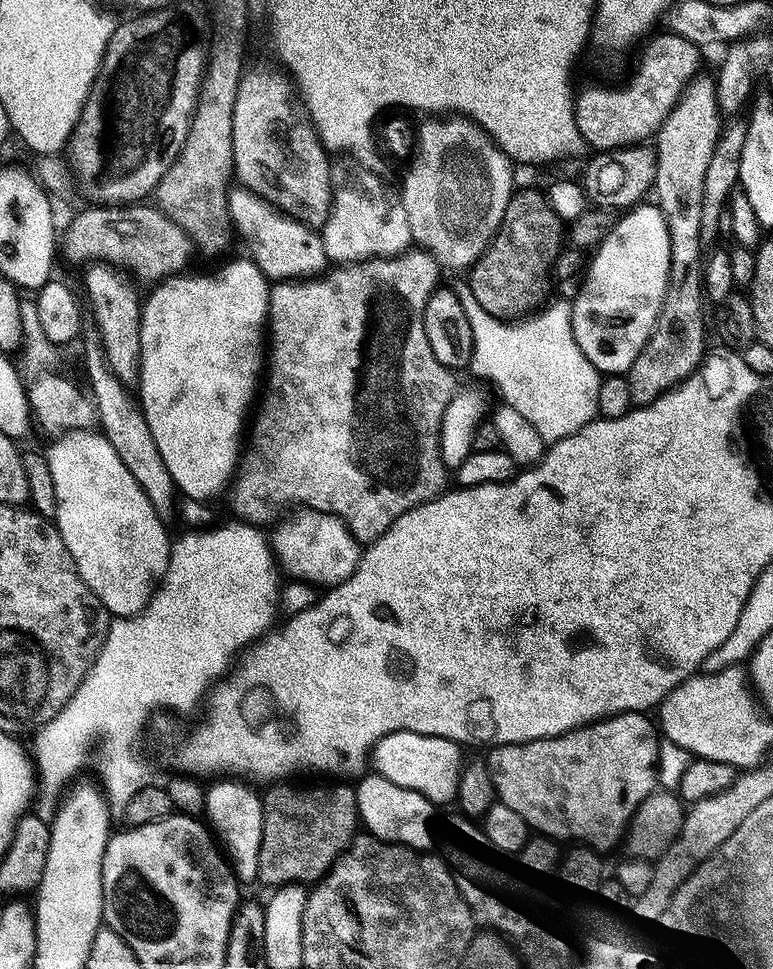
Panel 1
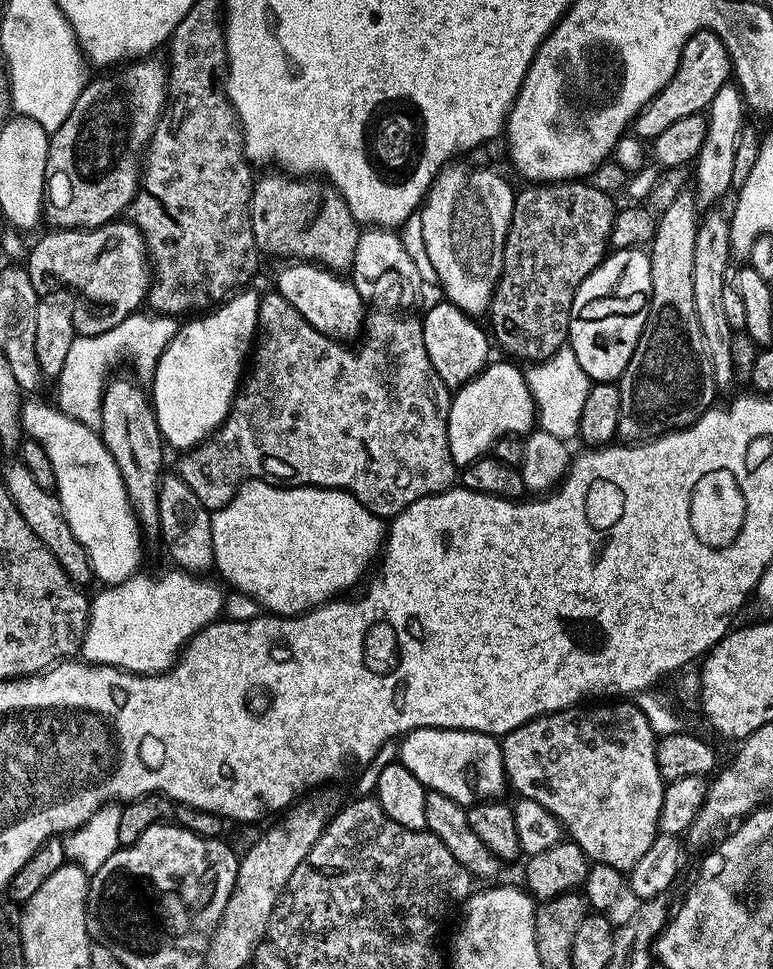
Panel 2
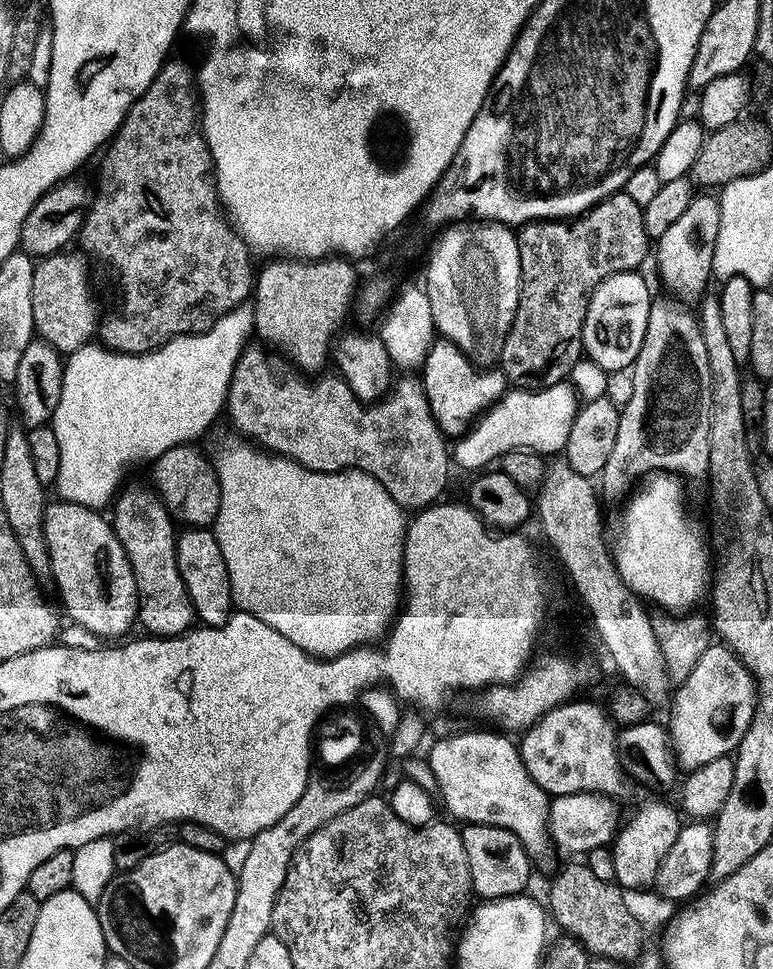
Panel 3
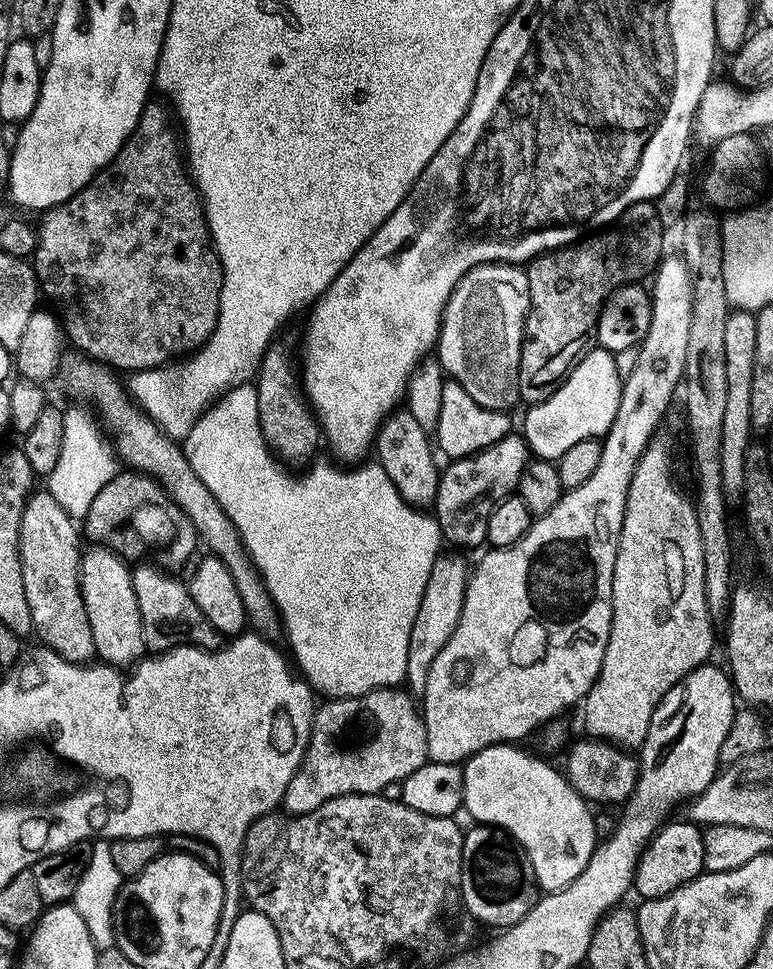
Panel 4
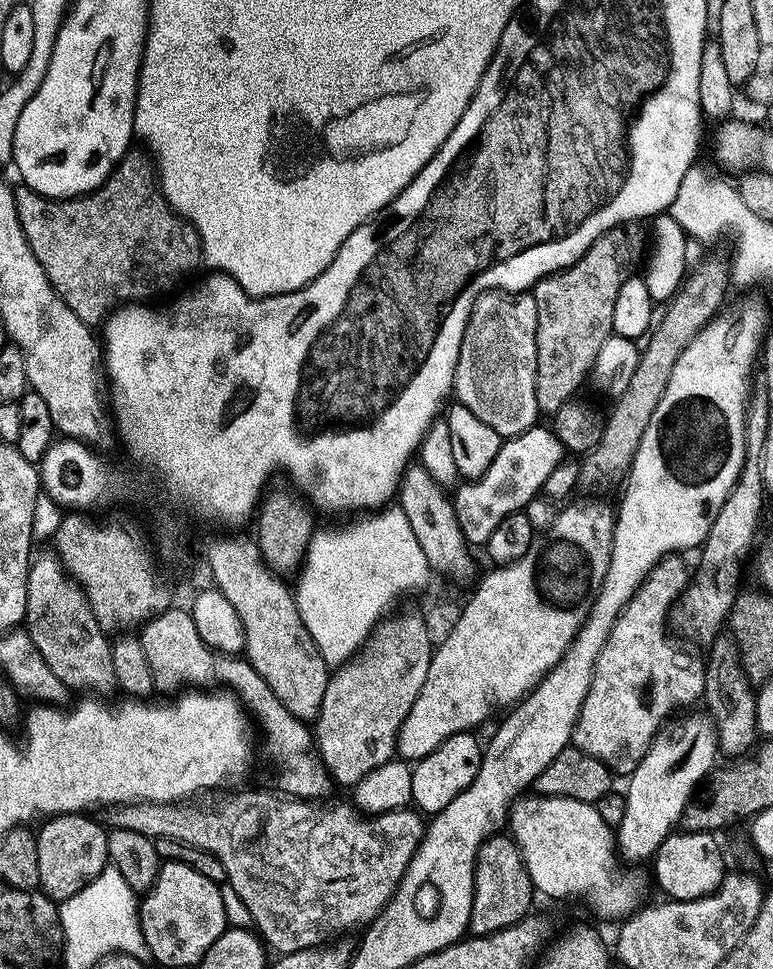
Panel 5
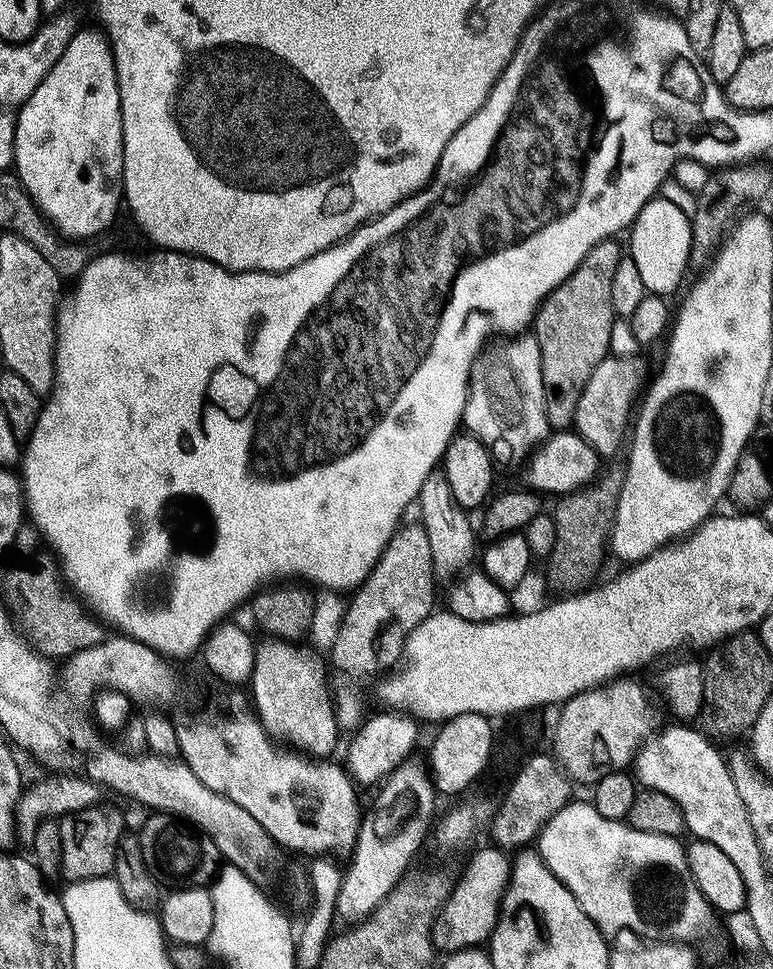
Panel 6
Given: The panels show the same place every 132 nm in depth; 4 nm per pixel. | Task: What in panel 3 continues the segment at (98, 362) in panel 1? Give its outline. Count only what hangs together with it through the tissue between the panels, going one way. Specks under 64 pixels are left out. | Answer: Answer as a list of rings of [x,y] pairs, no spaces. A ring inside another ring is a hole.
[[[192,526],[181,531],[176,538],[176,557],[178,558],[178,574],[182,574],[182,582],[186,582],[190,602],[196,611],[196,620],[201,625],[220,628],[232,616],[234,605],[230,590],[230,574],[226,570],[226,558],[222,558],[222,550],[216,541],[216,533],[204,526]]]

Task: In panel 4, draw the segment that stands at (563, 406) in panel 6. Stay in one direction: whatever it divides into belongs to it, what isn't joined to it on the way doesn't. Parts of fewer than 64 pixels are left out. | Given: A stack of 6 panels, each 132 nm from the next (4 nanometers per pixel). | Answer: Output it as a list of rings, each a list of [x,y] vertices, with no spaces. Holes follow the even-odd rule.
[[[643,200],[630,206],[611,225],[595,234],[585,235],[575,244],[565,248],[555,248],[552,252],[543,252],[535,256],[526,265],[530,282],[530,310],[524,327],[522,358],[518,366],[518,390],[520,400],[525,405],[542,403],[554,394],[556,387],[571,372],[572,367],[580,360],[585,351],[587,340],[595,333],[596,324],[600,321],[600,312],[604,304],[619,288],[635,285],[644,276],[644,271],[655,269],[665,255],[664,233],[666,227],[659,220],[655,203]]]

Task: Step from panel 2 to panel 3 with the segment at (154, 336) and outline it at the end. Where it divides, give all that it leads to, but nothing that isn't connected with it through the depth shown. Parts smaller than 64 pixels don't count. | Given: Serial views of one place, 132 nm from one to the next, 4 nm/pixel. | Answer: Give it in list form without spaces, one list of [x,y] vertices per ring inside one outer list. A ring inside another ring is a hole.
[[[241,306],[234,309],[233,312],[227,312],[222,318],[218,318],[218,322],[214,322],[214,326],[210,330],[197,332],[189,335],[187,338],[175,336],[170,342],[166,342],[160,348],[155,348],[152,352],[143,352],[140,356],[131,356],[125,352],[114,352],[111,348],[105,348],[96,342],[89,342],[85,344],[84,347],[79,348],[77,352],[71,353],[71,355],[67,357],[64,365],[62,398],[58,398],[58,406],[54,410],[50,421],[50,427],[54,430],[54,438],[58,438],[58,450],[62,450],[60,473],[54,485],[55,491],[60,491],[60,494],[58,494],[59,499],[70,503],[78,503],[92,509],[107,509],[109,505],[113,503],[114,497],[121,487],[120,479],[123,478],[124,471],[126,471],[131,464],[136,464],[139,460],[151,462],[158,459],[162,454],[166,454],[166,450],[170,450],[174,446],[199,441],[199,436],[202,435],[219,416],[222,416],[222,413],[225,411],[226,401],[228,399],[228,387],[232,381],[234,366],[238,362],[238,358],[241,354],[244,353],[245,348],[248,347],[253,336],[254,321],[252,318],[252,308]]]

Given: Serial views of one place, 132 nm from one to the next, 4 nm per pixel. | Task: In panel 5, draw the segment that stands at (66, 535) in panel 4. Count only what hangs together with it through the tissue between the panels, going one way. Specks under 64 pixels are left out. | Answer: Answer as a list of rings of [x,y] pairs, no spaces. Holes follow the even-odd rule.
[[[51,551],[37,553],[28,568],[25,623],[26,631],[46,666],[66,688],[92,690],[96,696],[117,691],[111,641],[94,618],[85,592]]]

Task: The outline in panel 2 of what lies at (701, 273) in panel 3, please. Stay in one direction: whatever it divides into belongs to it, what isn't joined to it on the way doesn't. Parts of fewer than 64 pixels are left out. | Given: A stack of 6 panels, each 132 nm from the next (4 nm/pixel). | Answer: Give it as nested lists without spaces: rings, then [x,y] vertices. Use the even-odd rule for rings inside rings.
[[[727,87],[722,90],[718,90],[718,94],[714,94],[712,101],[708,103],[706,109],[706,123],[707,128],[705,130],[705,140],[701,144],[701,150],[699,155],[694,161],[694,195],[696,197],[697,205],[704,206],[704,204],[712,204],[708,206],[716,206],[720,200],[720,196],[729,194],[731,189],[731,179],[733,177],[734,167],[734,154],[735,150],[739,146],[739,138],[741,132],[746,128],[746,122],[744,122],[744,116],[746,117],[746,105],[743,96],[739,94],[730,94]]]

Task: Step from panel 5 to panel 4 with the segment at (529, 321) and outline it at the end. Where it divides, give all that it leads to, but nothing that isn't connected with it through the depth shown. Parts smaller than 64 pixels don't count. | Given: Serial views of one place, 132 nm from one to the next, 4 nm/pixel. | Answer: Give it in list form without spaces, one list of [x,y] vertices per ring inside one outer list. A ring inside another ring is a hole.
[[[515,264],[474,266],[460,279],[444,307],[435,355],[441,369],[486,410],[508,412],[520,400],[518,366],[529,310],[528,273]]]

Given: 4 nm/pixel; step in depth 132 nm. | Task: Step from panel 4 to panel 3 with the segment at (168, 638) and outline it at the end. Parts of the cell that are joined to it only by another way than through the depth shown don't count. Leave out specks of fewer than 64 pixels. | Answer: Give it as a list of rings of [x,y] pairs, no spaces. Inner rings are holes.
[[[132,484],[126,488],[115,497],[110,521],[134,570],[134,582],[140,603],[139,623],[144,623],[145,628],[150,631],[147,633],[156,638],[179,636],[193,627],[196,611],[190,602],[186,582],[182,582],[182,574],[178,574],[177,525],[168,513],[167,506],[151,487],[143,488],[140,484]]]

